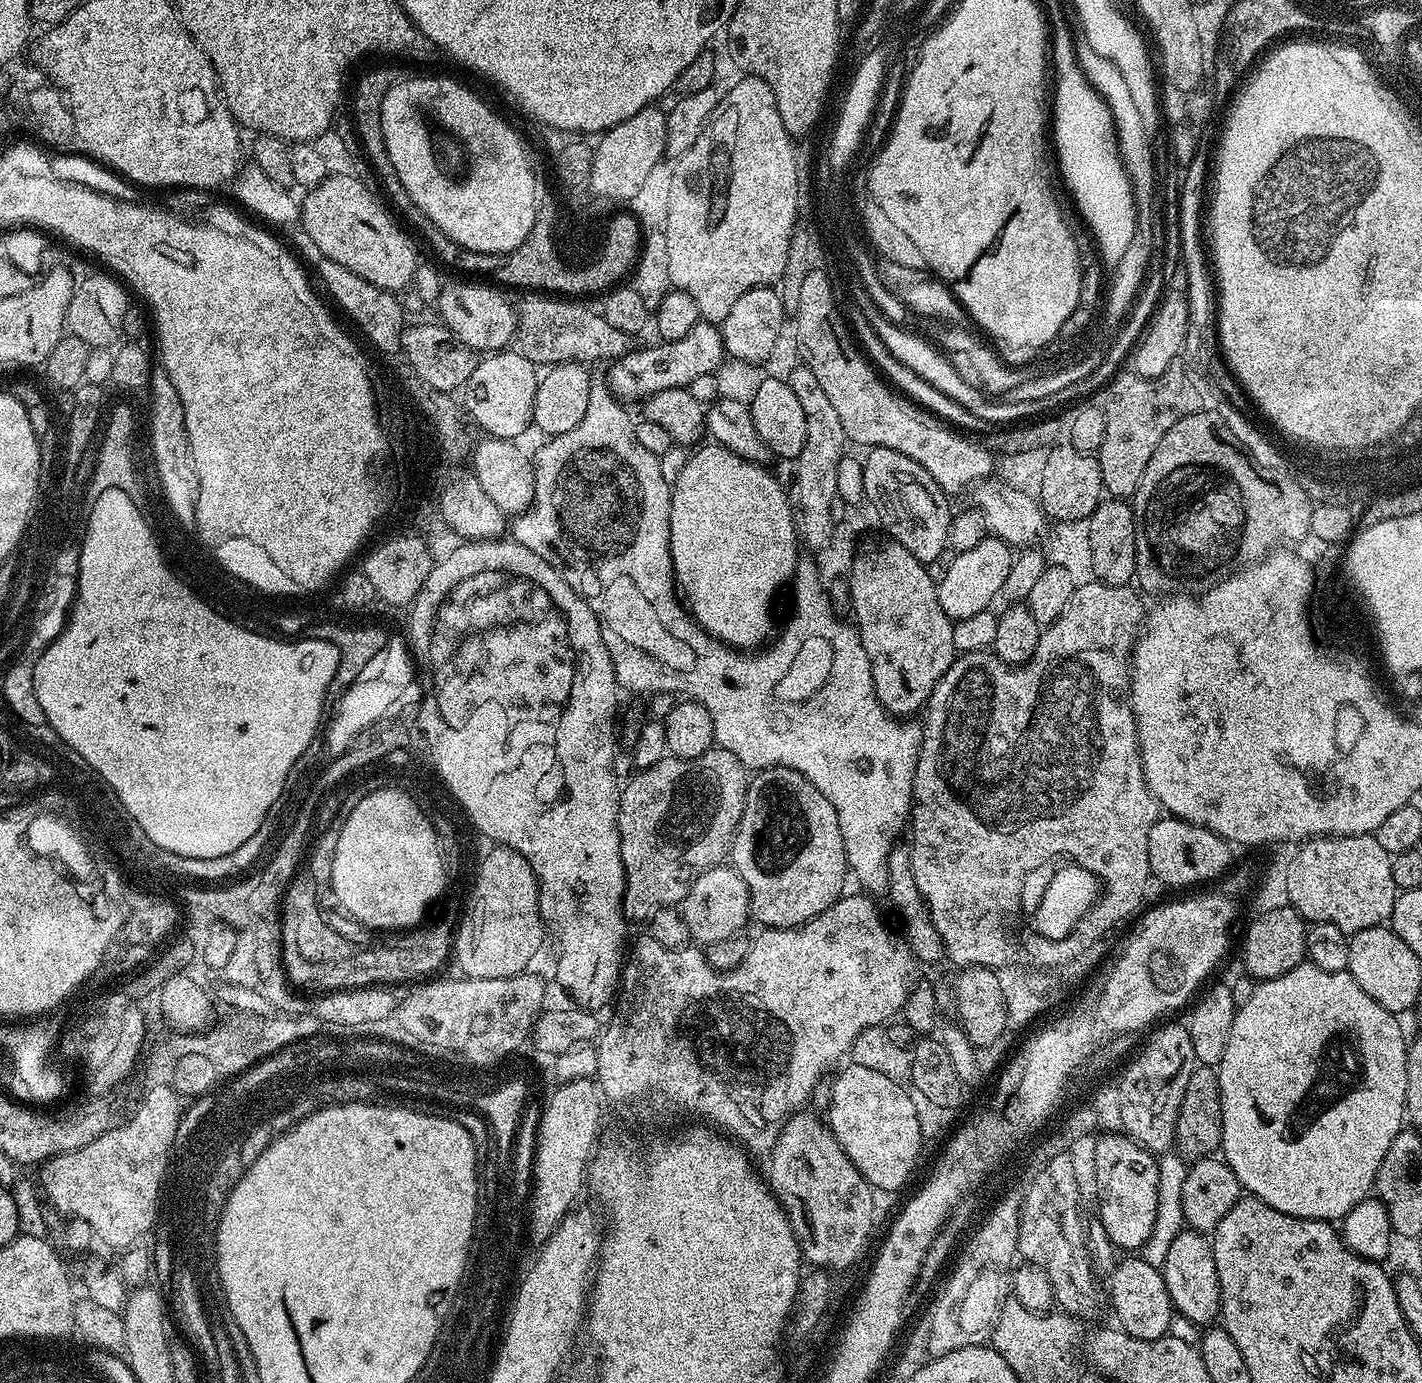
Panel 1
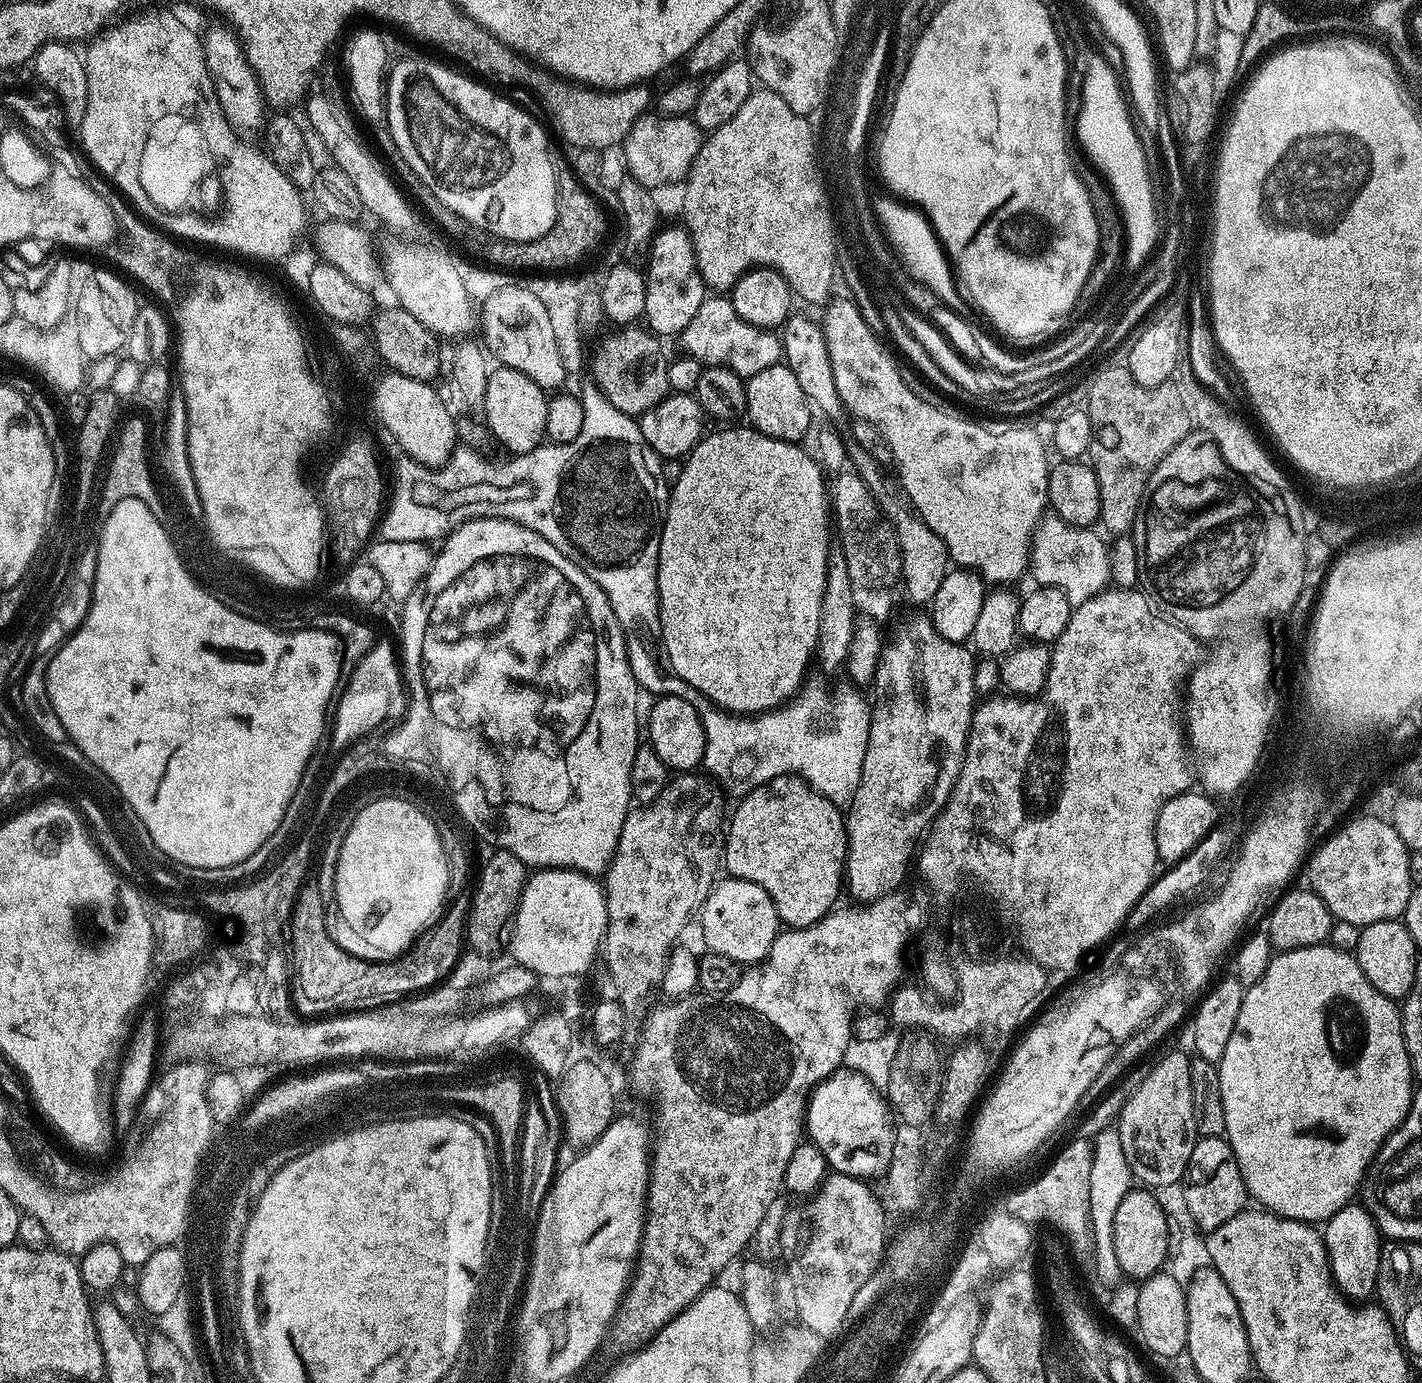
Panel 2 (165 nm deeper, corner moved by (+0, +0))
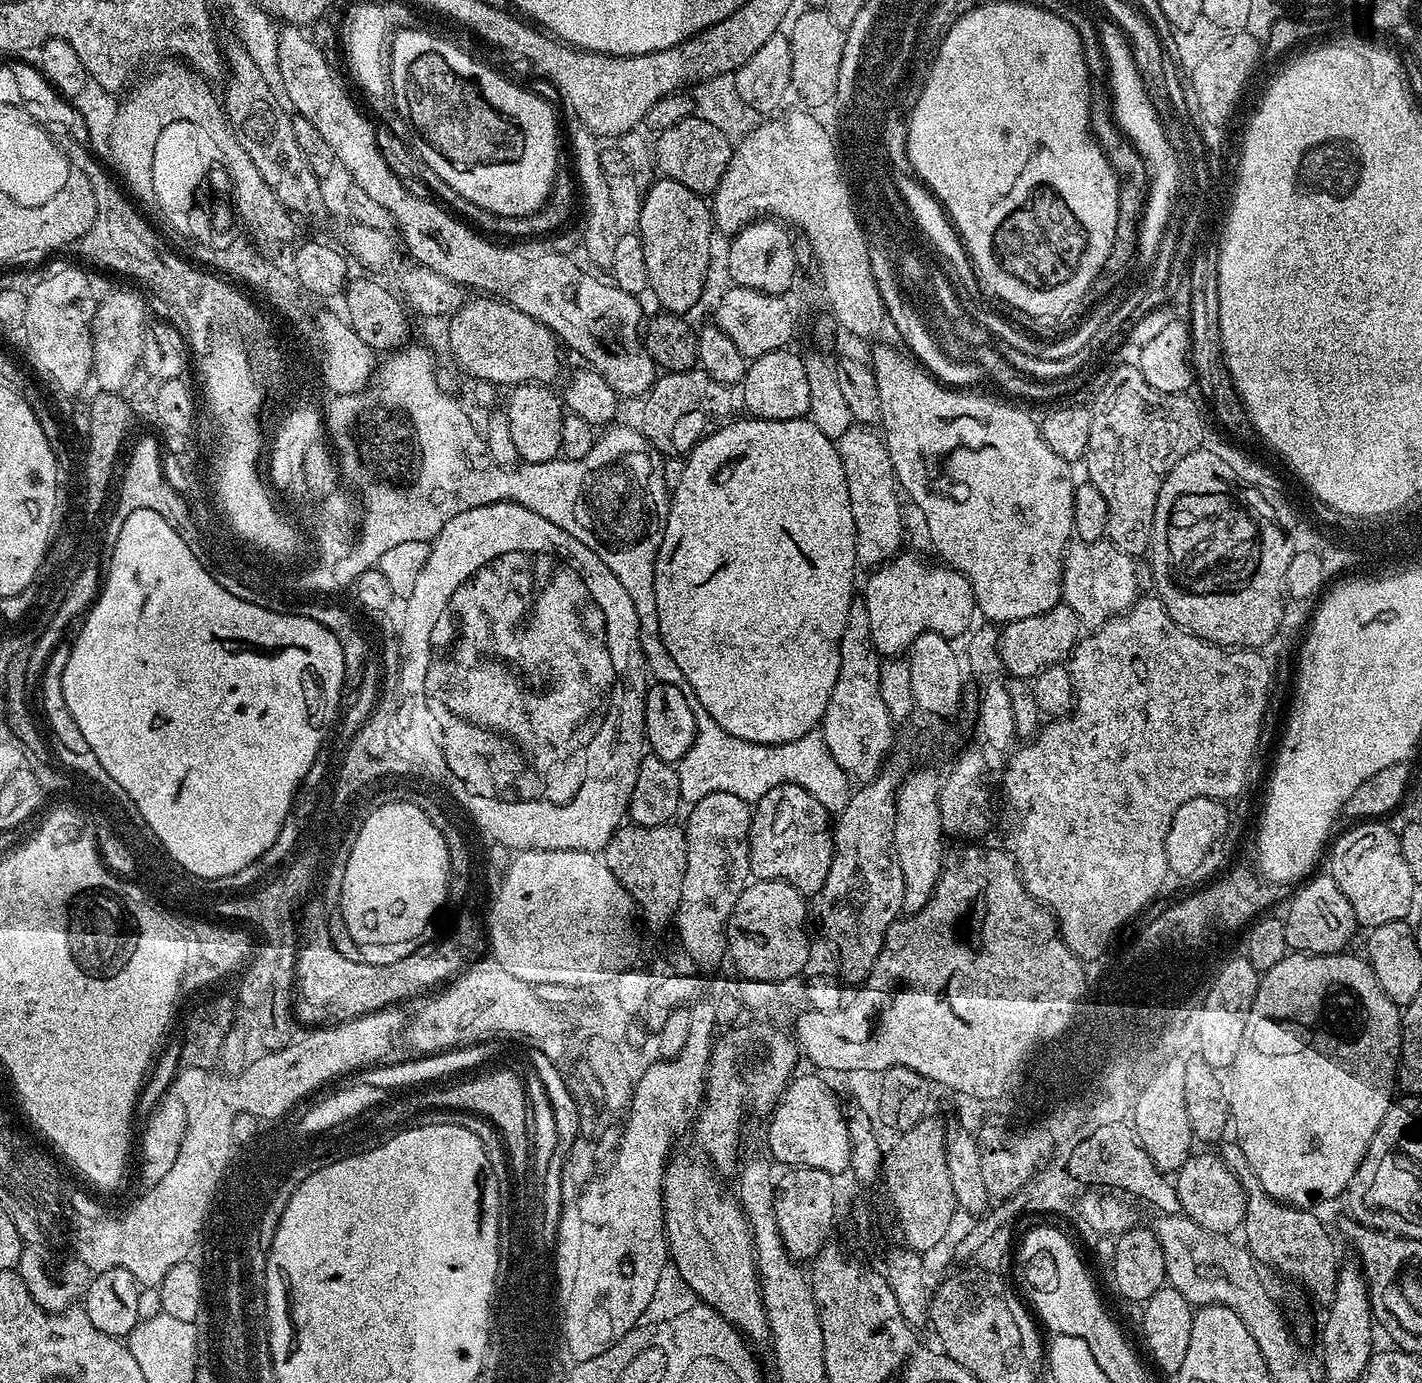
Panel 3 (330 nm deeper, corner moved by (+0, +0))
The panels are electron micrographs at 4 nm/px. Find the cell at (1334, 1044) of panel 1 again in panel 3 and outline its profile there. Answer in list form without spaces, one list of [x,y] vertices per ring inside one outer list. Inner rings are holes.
[[[1292,952],[1284,955],[1276,966],[1261,975],[1256,997],[1246,1018],[1246,1026],[1242,1029],[1242,1042],[1238,1042],[1238,1054],[1234,1054],[1234,1062],[1226,1069],[1223,1081],[1230,1124],[1234,1132],[1236,1128],[1235,1143],[1239,1144],[1242,1154],[1246,1154],[1250,1170],[1256,1175],[1258,1182],[1262,1182],[1262,1190],[1266,1190],[1266,1194],[1270,1194],[1275,1200],[1281,1200],[1283,1204],[1308,1210],[1316,1206],[1312,1204],[1319,1200],[1332,1200],[1335,1196],[1343,1197],[1347,1193],[1358,1166],[1369,1155],[1374,1134],[1378,1134],[1378,1126],[1382,1126],[1382,1118],[1386,1118],[1394,1102],[1392,1087],[1395,1089],[1398,1084],[1401,1023],[1401,1009],[1394,1002],[1390,1002],[1390,998],[1386,998],[1367,960],[1343,954],[1313,956]]]

